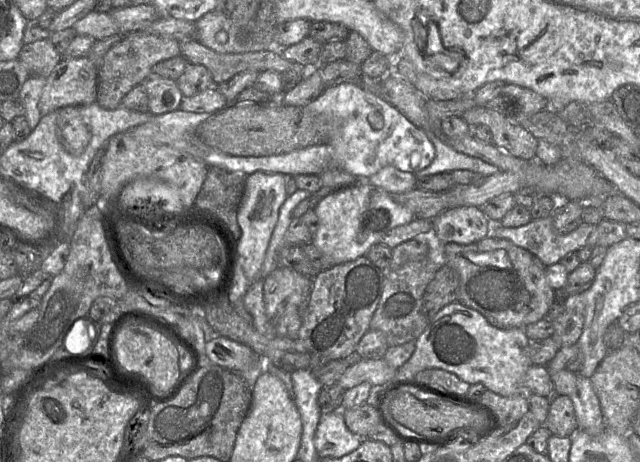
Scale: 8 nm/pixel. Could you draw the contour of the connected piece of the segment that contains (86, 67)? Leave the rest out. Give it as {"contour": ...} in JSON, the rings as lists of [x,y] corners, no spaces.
{"contour":[[[88,57],[62,58],[46,79],[39,109],[42,116],[66,106],[96,102],[97,68]]]}

